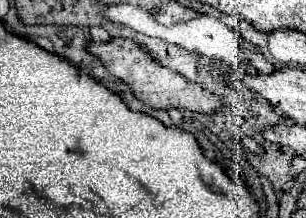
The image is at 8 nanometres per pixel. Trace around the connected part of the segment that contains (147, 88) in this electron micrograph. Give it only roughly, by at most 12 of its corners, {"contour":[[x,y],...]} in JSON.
{"contour":[[131,39],[89,51],[153,109],[215,113],[217,95],[155,63]]}

